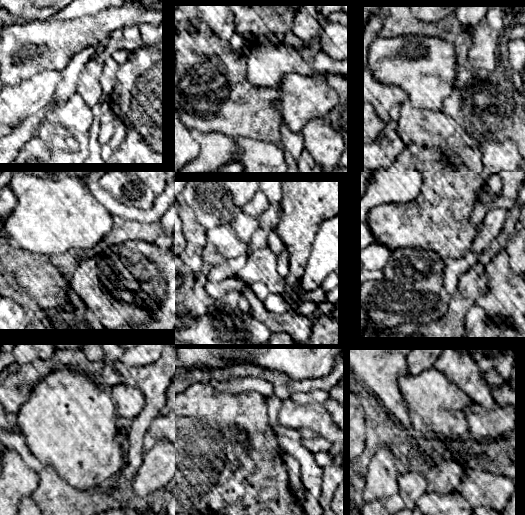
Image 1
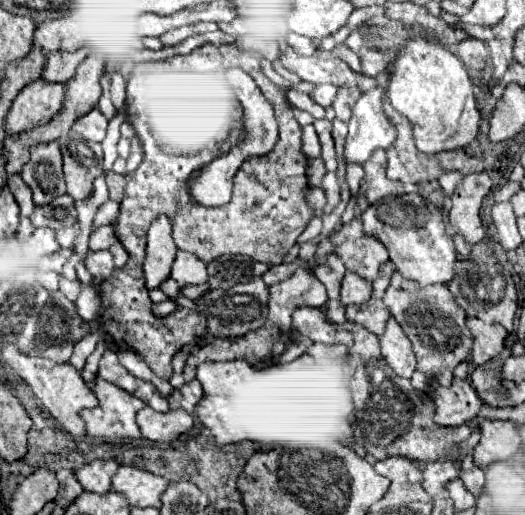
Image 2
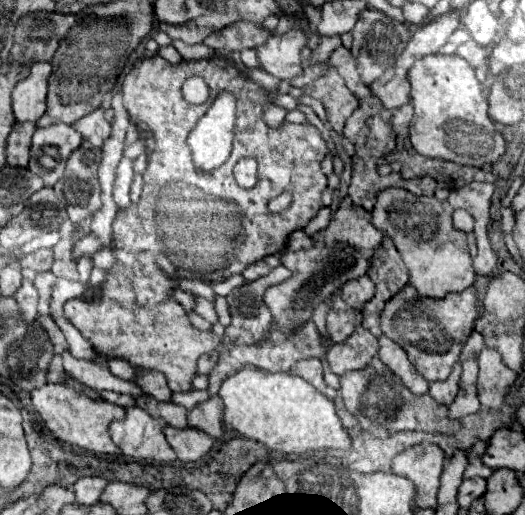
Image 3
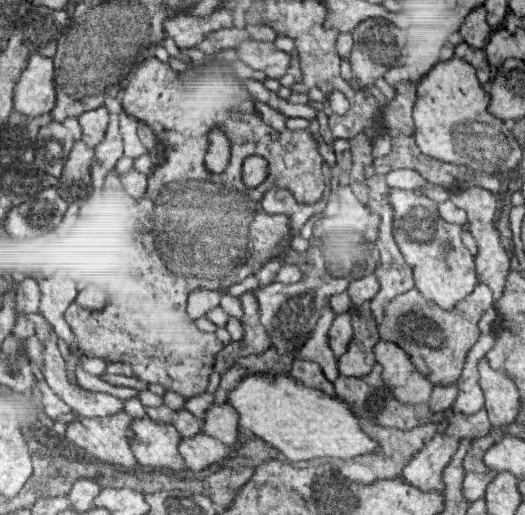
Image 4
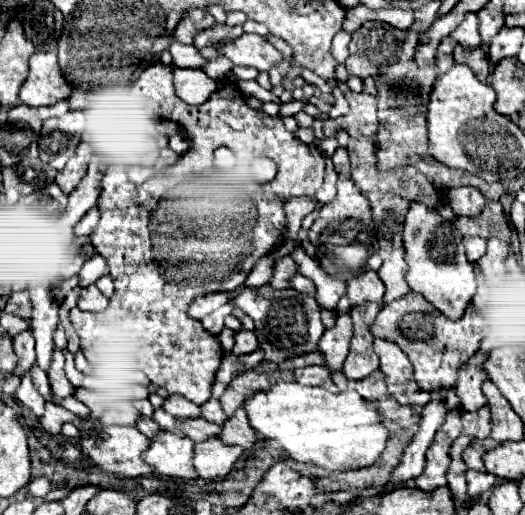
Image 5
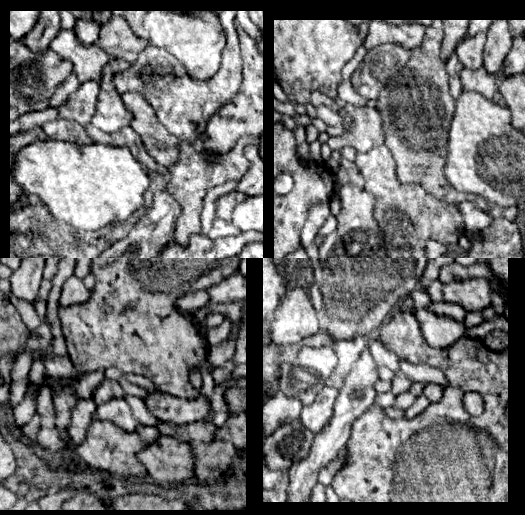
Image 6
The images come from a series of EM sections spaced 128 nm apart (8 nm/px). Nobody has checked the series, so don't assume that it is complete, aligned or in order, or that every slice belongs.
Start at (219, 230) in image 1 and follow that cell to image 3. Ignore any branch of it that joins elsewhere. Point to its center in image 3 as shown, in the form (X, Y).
(11, 278)

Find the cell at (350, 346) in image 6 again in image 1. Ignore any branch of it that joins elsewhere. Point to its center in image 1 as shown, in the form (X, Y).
(77, 115)

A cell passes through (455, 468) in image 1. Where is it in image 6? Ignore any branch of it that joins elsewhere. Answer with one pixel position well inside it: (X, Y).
(51, 505)

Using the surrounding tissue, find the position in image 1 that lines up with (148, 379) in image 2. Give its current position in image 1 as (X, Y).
(487, 385)

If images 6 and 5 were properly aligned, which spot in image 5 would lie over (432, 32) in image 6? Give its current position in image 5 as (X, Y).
(421, 12)

